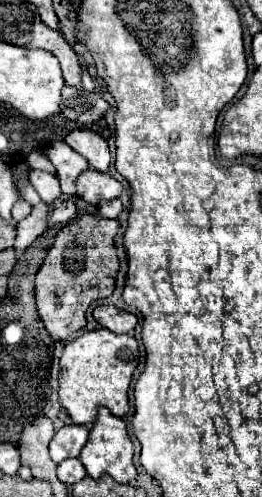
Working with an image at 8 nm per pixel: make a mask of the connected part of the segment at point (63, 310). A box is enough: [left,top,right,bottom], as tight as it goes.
[35,216,119,338]

